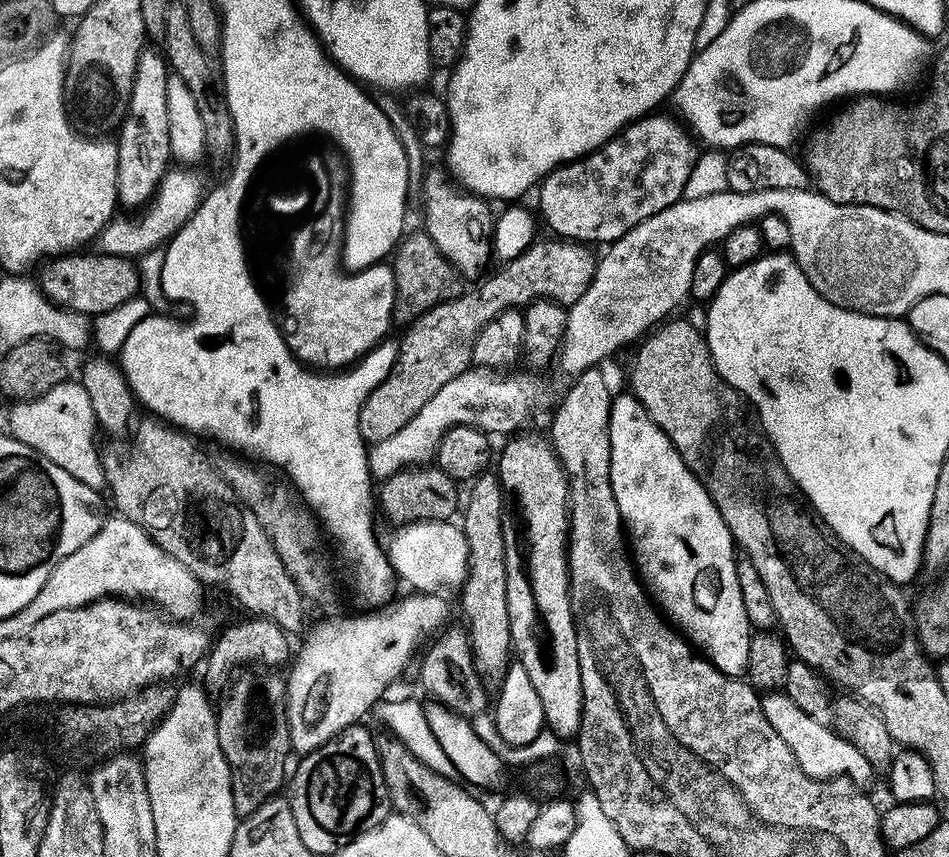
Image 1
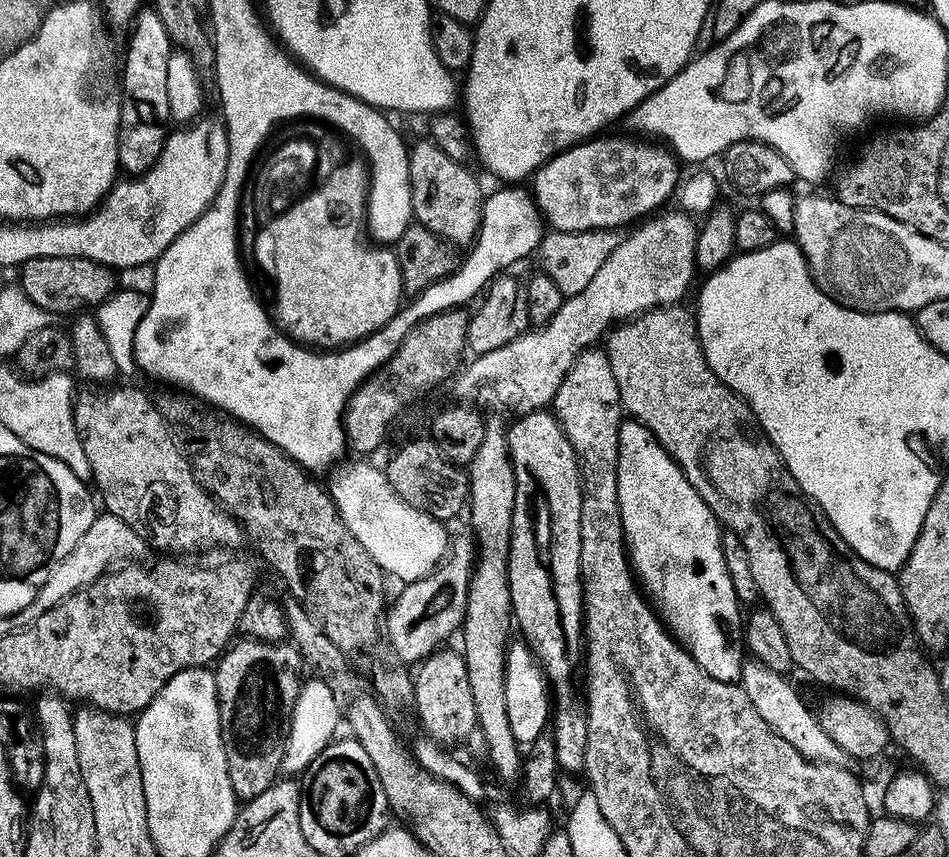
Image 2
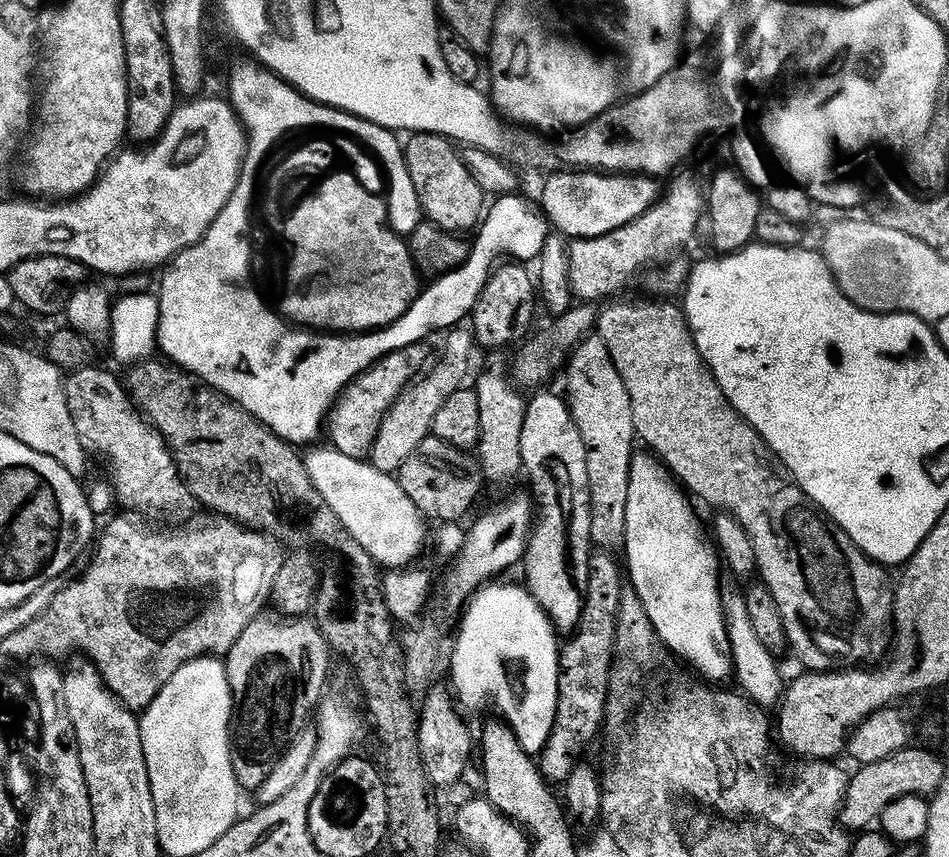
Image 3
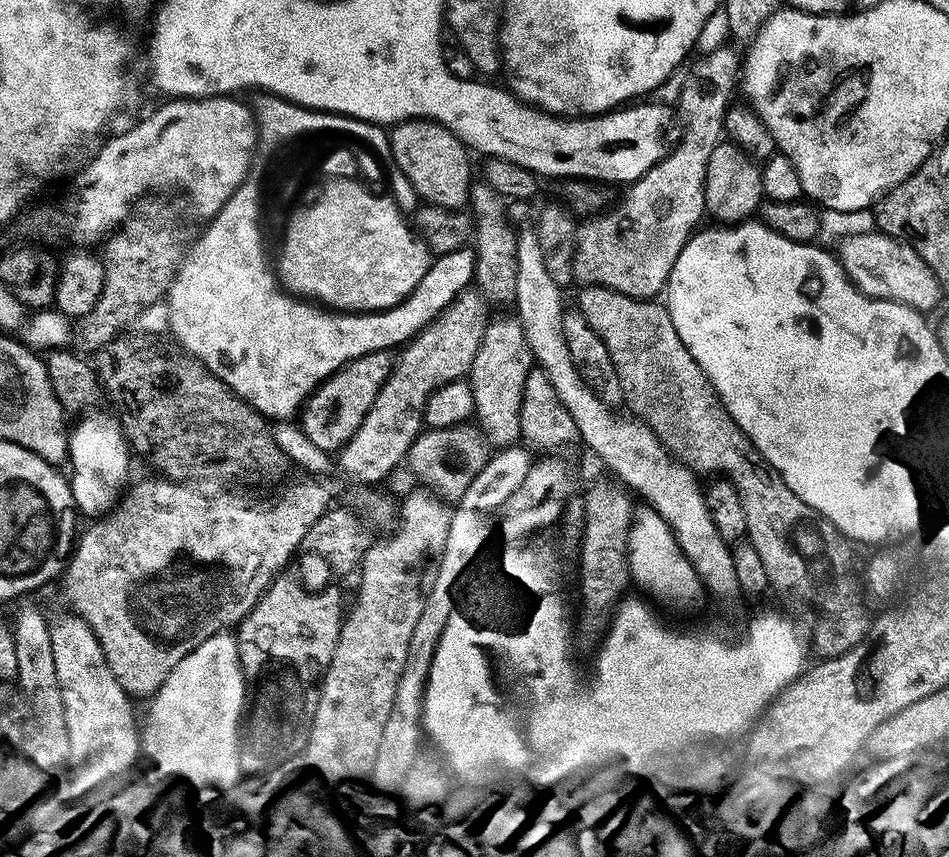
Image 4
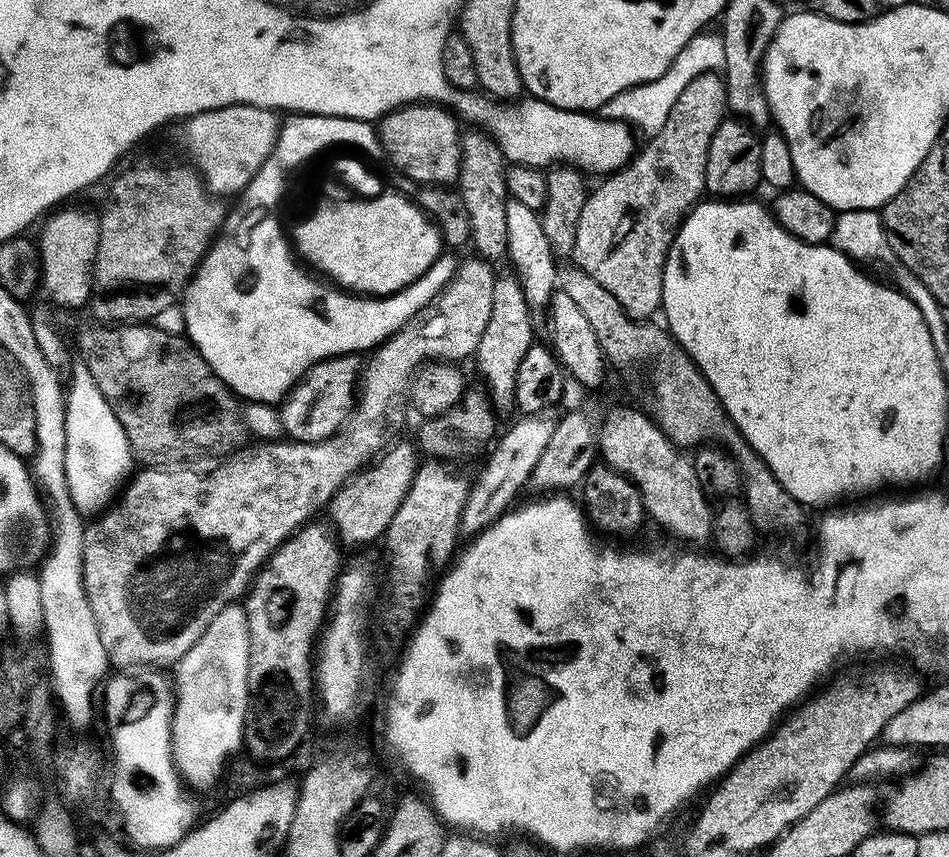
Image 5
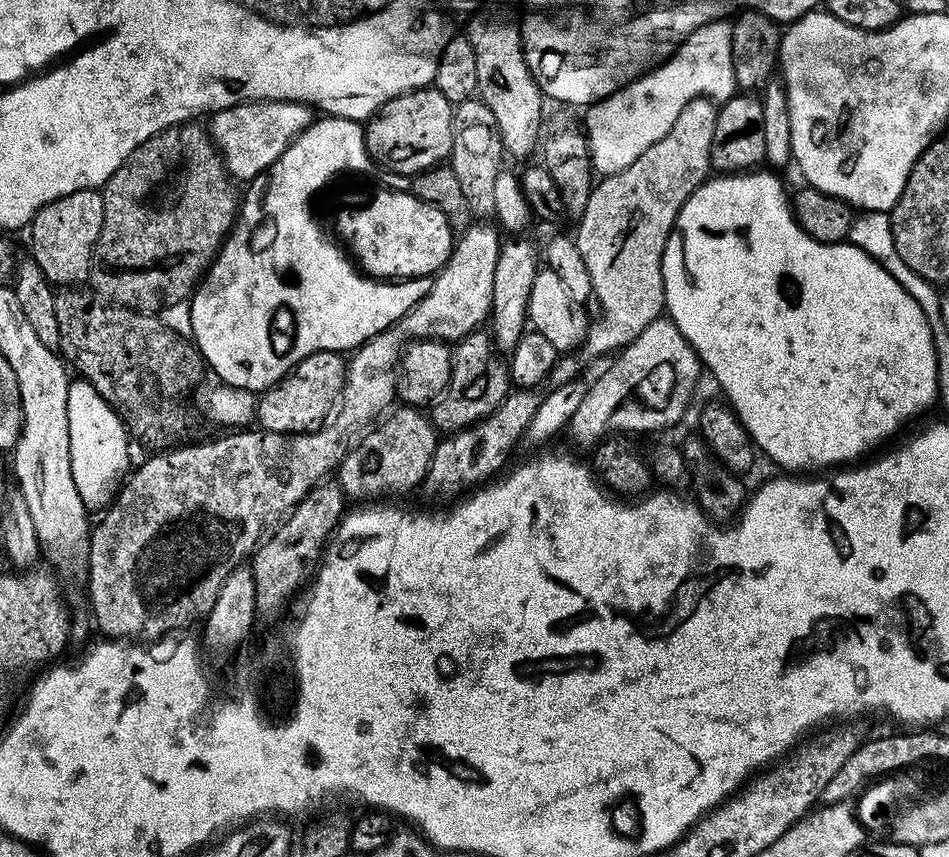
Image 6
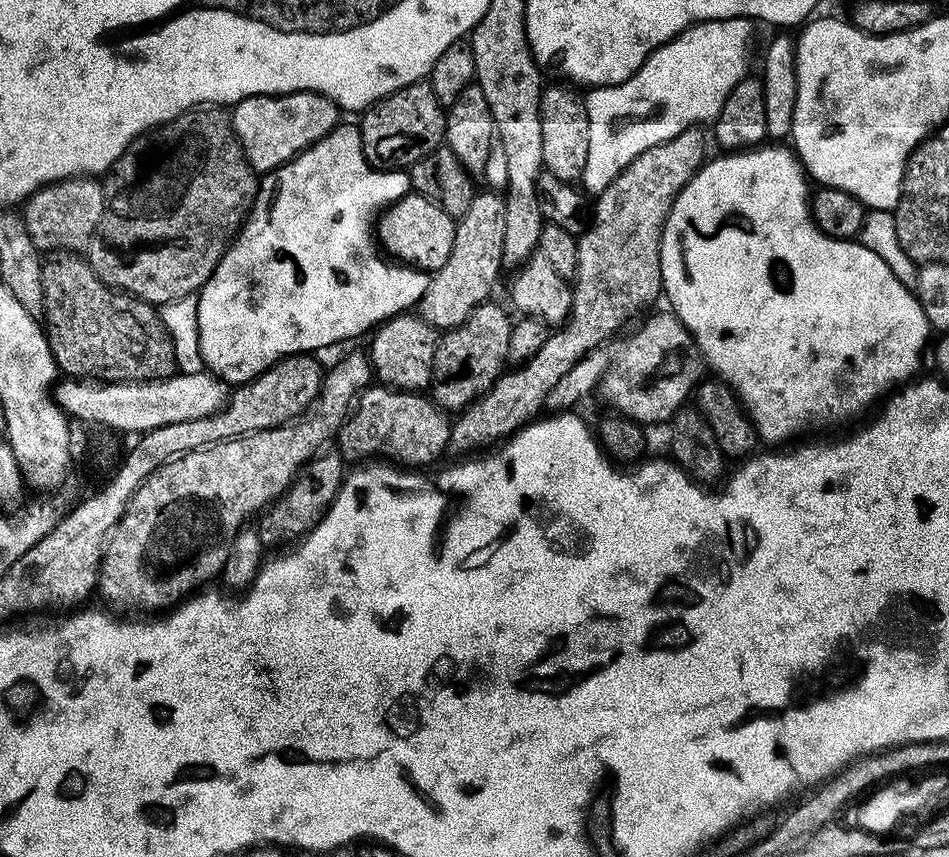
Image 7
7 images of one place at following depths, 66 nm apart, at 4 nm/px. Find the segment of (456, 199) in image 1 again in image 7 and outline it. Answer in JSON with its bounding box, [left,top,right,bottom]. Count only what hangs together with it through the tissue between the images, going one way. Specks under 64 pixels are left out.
[358,82,445,170]

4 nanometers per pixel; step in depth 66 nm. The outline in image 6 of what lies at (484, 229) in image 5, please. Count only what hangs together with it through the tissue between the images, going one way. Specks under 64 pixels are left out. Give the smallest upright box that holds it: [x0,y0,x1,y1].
[447,98,506,214]

